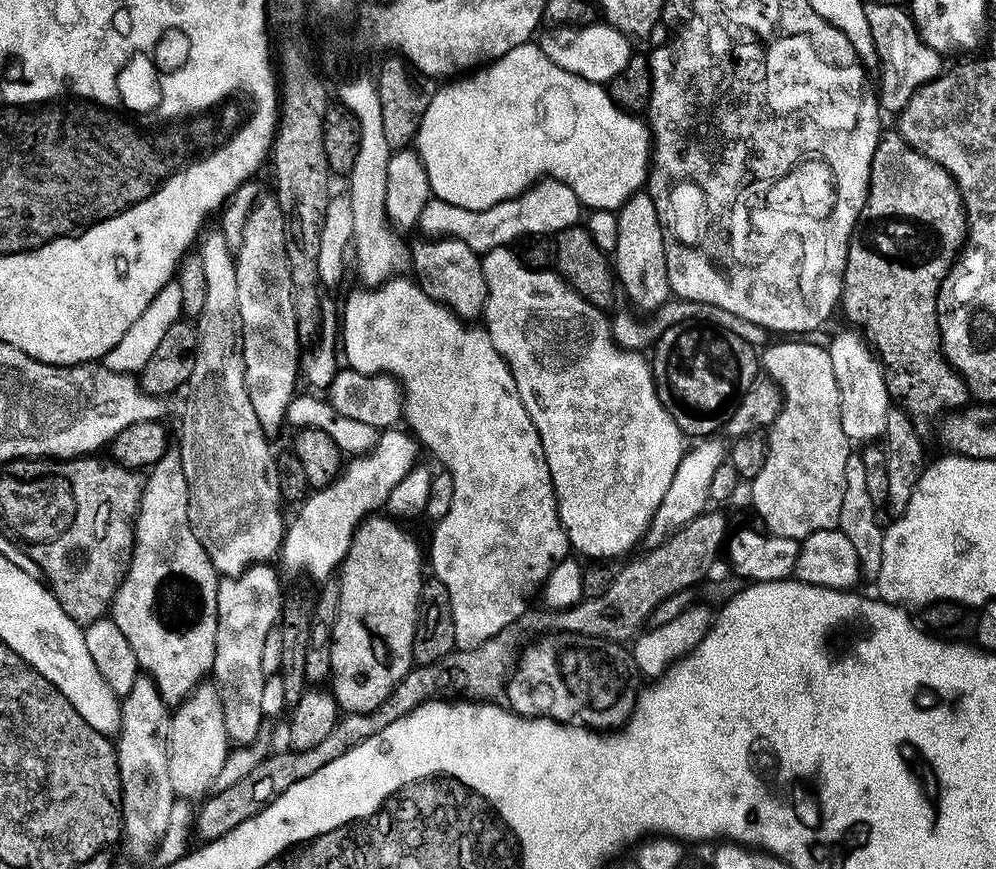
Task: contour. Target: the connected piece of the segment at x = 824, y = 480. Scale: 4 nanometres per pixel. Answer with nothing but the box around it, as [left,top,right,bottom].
[750,338,850,542]

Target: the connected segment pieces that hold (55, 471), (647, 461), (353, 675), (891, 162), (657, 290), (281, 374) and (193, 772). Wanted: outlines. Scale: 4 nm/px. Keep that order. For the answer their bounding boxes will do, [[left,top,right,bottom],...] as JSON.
[[23,454,145,626],[482,246,686,557],[330,514,426,713],[839,134,970,434],[612,190,672,312],[234,194,302,438],[168,682,230,799]]

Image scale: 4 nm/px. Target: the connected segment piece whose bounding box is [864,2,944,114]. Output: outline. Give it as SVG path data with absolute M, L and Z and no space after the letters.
M874 2L865 5L866 18L870 25L877 59L884 64L882 86L878 88L878 103L883 111L898 114L905 108L906 102L921 85L936 79L942 69L943 57L921 40L912 23L911 15L892 4Z

